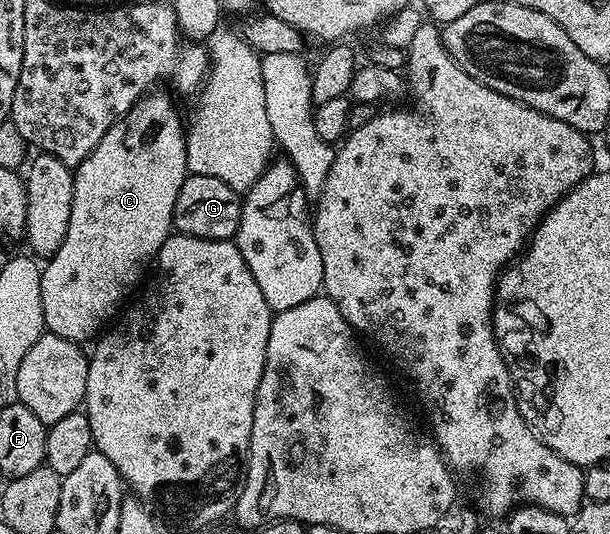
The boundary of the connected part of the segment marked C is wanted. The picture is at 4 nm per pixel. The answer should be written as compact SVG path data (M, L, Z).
M151 90L143 95L142 98L137 99L132 105L132 109L128 109L128 113L124 113L110 126L108 133L104 133L104 137L100 137L100 145L96 145L96 149L92 149L92 153L88 153L88 157L84 157L84 161L74 171L72 217L68 221L68 233L64 233L64 241L60 245L60 249L56 249L56 253L49 256L47 263L50 264L45 264L42 267L44 321L46 322L46 331L51 335L59 335L77 344L81 344L83 342L82 339L91 338L90 340L93 340L115 318L114 310L117 309L118 302L137 285L138 278L146 271L146 266L148 266L148 271L151 264L155 262L160 245L164 245L166 238L172 234L176 197L180 193L180 185L184 185L188 174L186 167L187 132L184 130L184 119L182 121L181 117L178 116L177 105L164 92L158 90Z

